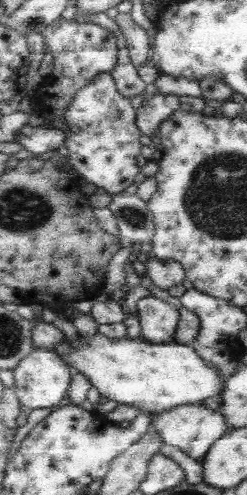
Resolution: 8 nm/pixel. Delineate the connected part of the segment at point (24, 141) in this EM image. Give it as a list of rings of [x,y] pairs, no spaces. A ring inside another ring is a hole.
[[[25,124],[16,139],[26,150],[37,155],[45,154],[59,146],[66,146],[67,136],[61,129],[55,127],[35,127]]]

